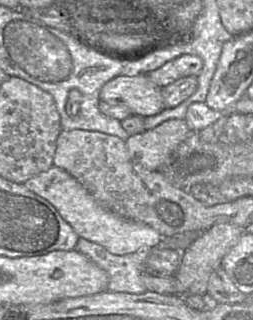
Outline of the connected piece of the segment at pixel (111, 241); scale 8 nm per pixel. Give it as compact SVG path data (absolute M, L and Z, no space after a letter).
M55 165L30 178L23 185L50 202L80 238L97 243L112 254L126 255L142 248L155 247L163 238L149 225L125 219L104 208L81 183Z

